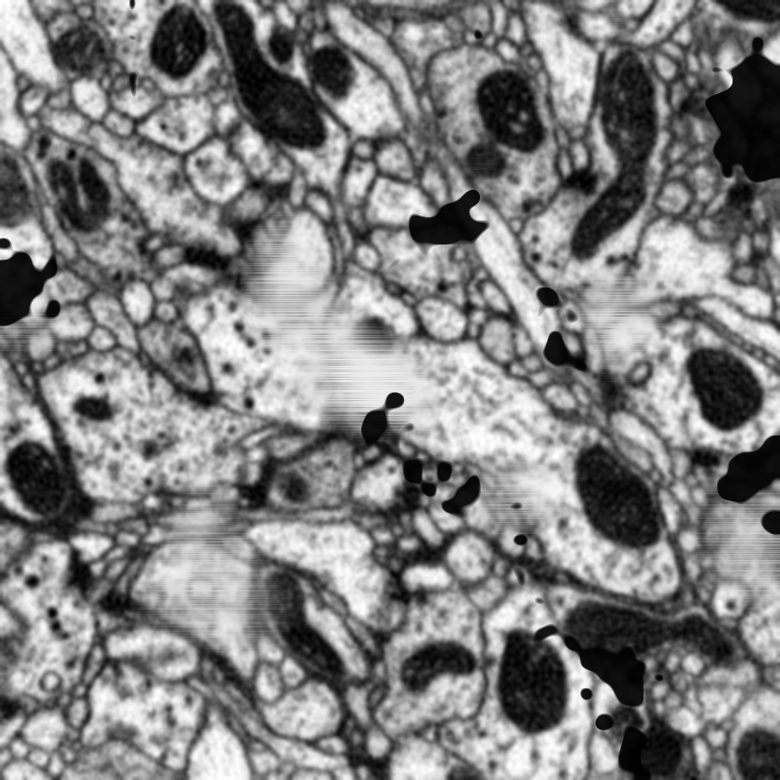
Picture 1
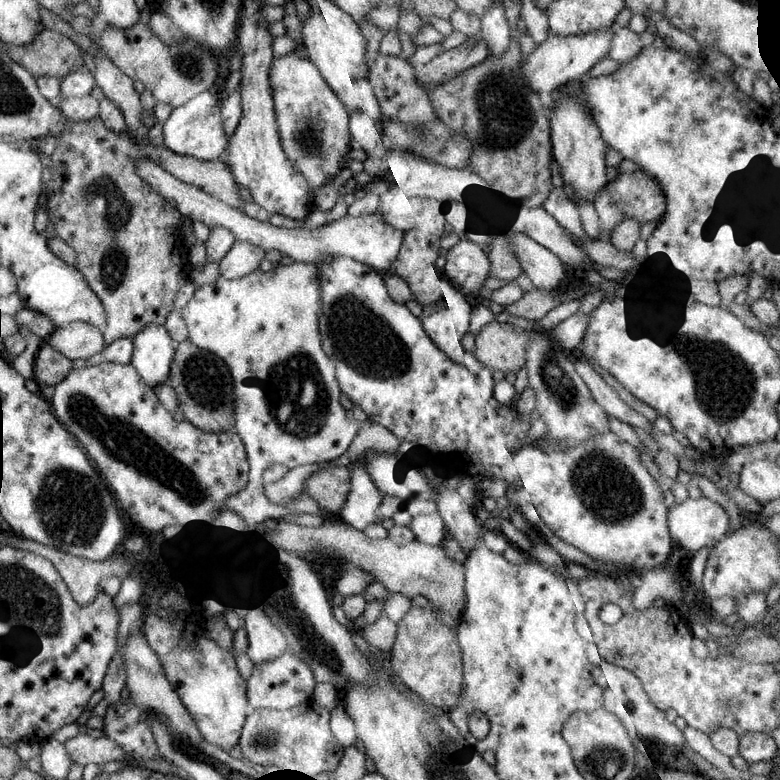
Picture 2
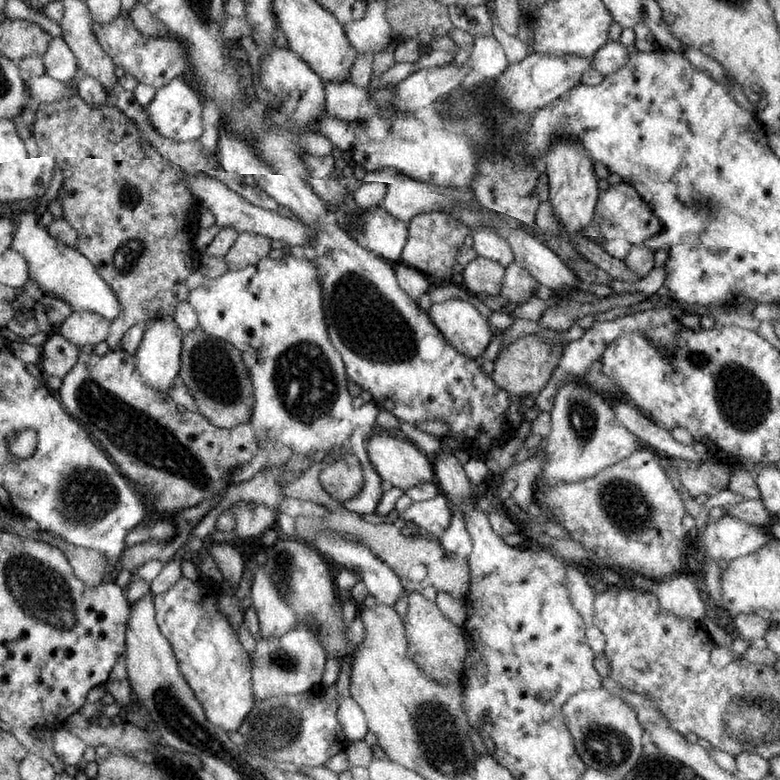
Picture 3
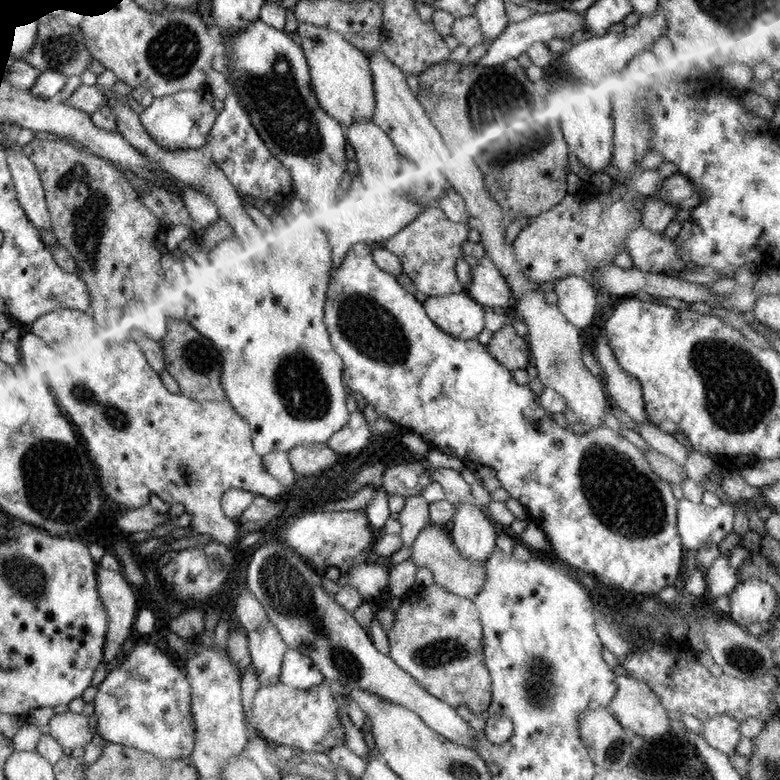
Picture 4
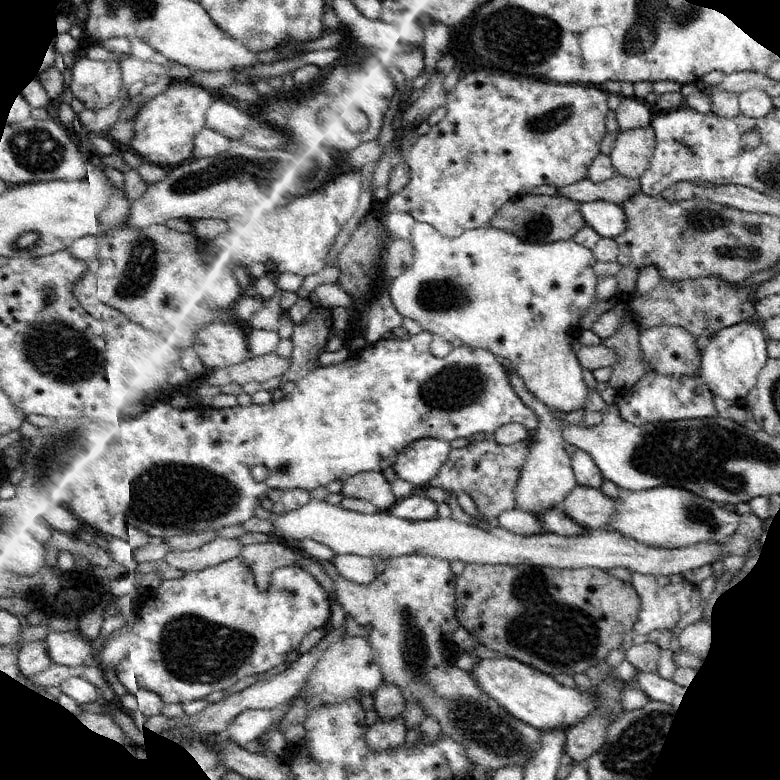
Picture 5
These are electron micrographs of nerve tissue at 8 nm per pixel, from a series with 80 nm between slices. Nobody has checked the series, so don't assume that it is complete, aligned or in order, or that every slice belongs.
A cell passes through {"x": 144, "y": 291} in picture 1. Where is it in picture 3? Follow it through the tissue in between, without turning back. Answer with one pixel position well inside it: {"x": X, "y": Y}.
{"x": 159, "y": 356}

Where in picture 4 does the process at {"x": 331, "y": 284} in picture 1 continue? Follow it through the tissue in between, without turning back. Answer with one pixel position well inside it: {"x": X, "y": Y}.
{"x": 385, "y": 205}

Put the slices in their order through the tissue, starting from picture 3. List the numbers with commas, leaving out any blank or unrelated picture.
3, 2, 4, 5, 1

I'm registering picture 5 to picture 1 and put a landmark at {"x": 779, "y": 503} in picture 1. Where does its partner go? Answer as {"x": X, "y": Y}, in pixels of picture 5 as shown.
{"x": 80, "y": 646}

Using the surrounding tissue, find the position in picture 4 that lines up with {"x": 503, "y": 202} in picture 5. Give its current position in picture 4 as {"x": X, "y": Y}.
{"x": 195, "y": 396}

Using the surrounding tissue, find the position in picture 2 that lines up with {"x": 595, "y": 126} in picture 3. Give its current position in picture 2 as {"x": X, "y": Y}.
{"x": 603, "y": 114}

